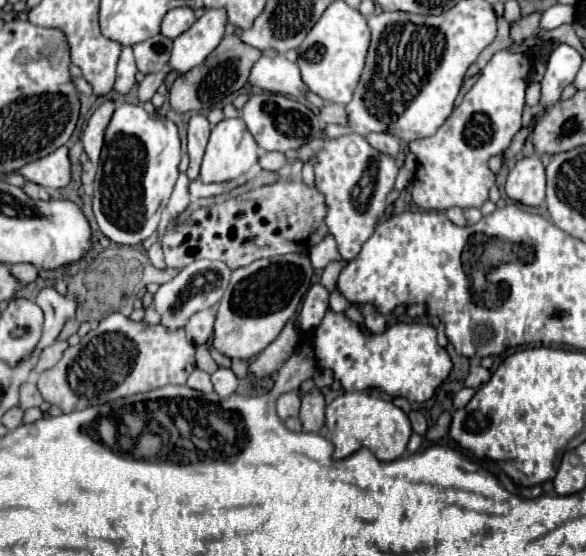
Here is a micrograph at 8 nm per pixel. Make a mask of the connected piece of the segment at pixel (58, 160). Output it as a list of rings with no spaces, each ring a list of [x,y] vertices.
[[[63,145],[51,155],[37,159],[35,163],[29,163],[27,167],[21,167],[19,173],[41,187],[67,187],[71,181],[71,161],[69,161],[69,149]]]

